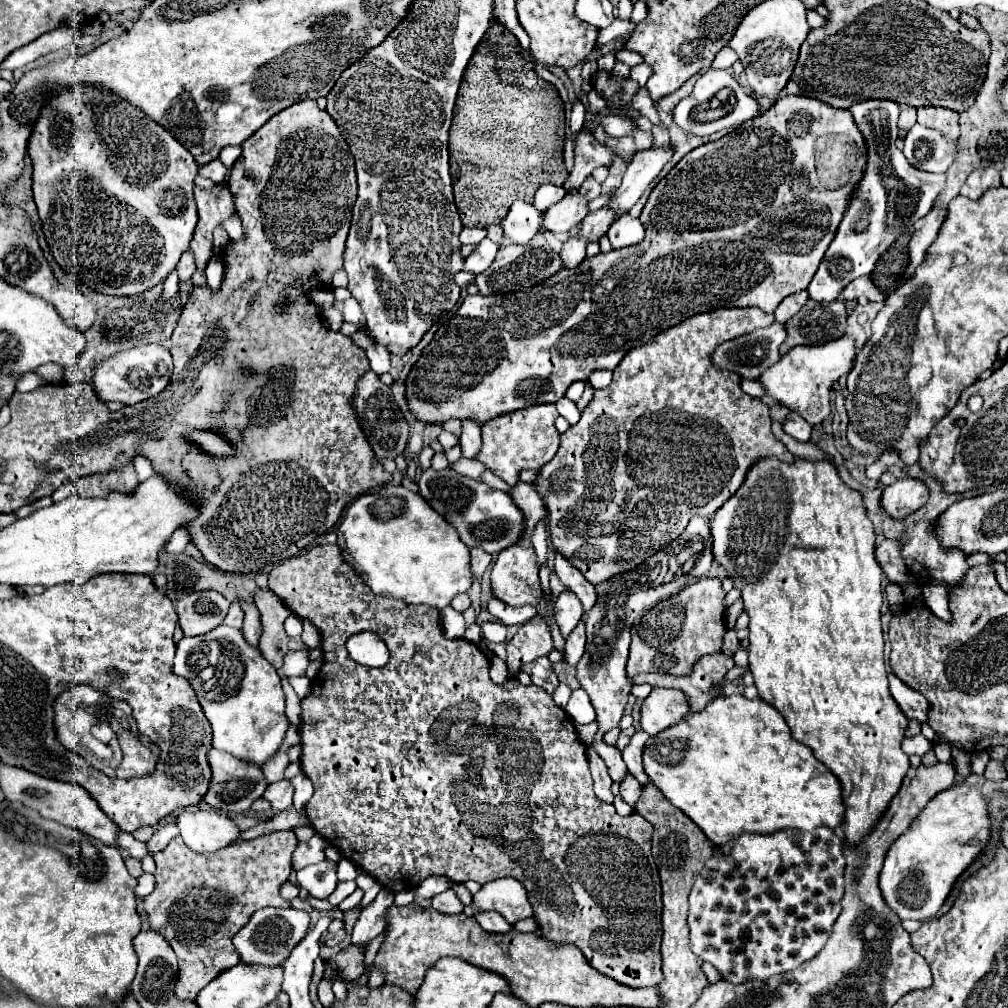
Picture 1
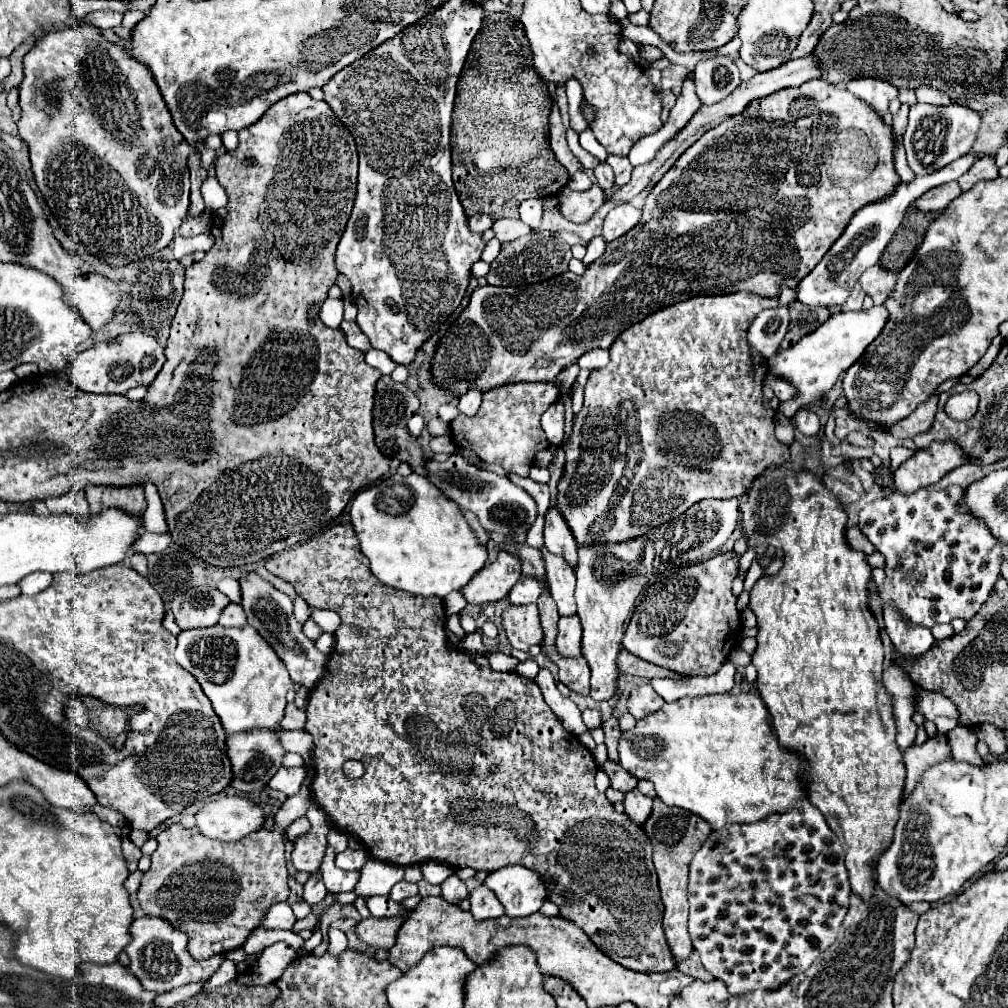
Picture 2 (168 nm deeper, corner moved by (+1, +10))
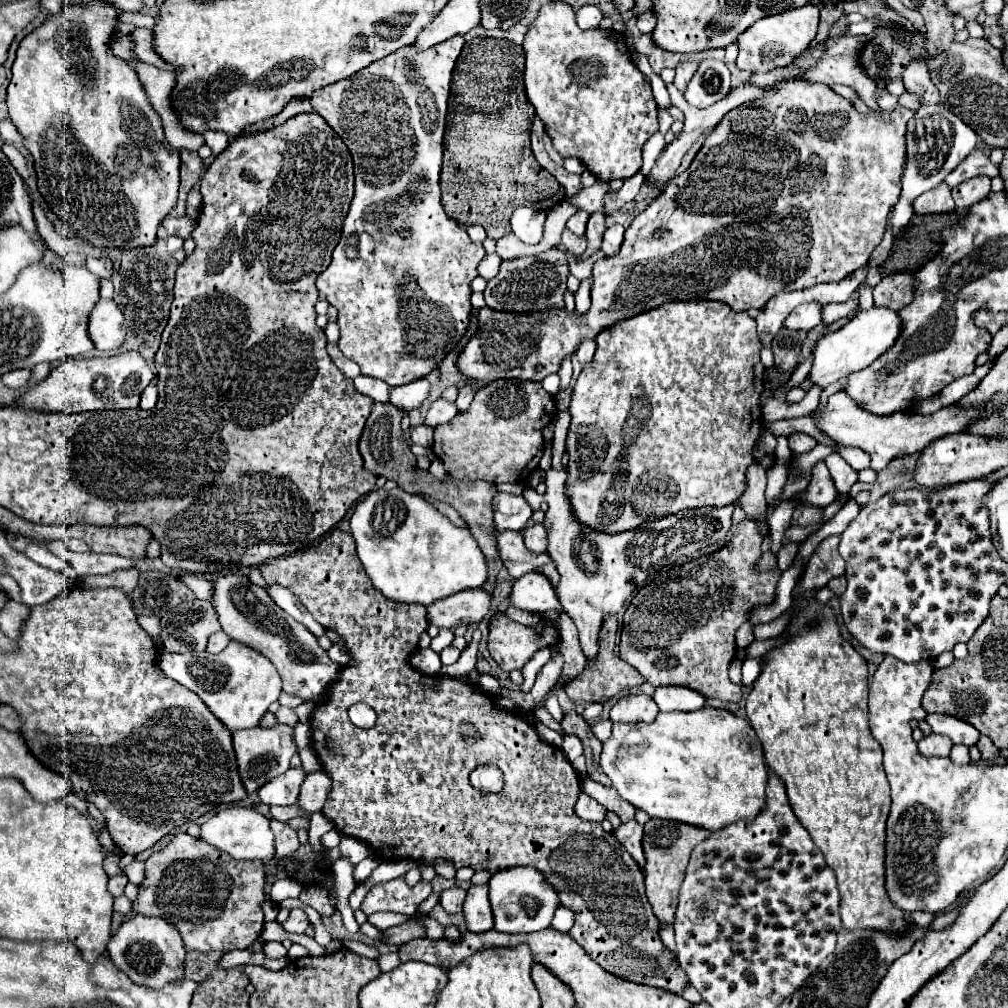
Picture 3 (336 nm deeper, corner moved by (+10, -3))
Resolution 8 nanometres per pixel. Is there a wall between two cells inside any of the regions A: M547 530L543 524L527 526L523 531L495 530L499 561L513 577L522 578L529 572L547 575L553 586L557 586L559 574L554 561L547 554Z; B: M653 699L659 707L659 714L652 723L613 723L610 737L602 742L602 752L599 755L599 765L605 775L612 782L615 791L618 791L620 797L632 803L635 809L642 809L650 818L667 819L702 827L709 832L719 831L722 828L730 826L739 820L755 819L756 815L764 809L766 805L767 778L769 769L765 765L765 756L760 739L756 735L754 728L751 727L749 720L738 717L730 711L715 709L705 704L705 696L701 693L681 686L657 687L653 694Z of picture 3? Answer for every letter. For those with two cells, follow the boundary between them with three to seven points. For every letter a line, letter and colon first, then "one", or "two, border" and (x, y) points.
A: two, border (521, 531), (523, 543), (528, 548), (535, 553), (545, 553)
B: two, border (706, 705), (691, 711), (659, 712)

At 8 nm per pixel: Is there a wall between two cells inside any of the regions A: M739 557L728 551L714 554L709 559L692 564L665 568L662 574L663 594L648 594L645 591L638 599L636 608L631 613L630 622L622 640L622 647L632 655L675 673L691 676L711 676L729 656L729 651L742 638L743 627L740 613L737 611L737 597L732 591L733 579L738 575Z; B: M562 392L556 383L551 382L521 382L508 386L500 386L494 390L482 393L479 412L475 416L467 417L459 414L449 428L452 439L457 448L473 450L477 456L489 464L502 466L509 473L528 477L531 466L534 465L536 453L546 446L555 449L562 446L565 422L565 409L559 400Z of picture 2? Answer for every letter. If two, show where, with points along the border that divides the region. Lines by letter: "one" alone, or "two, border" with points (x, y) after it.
A: one
B: two, border (558, 401), (555, 401), (540, 416), (539, 420), (548, 445)

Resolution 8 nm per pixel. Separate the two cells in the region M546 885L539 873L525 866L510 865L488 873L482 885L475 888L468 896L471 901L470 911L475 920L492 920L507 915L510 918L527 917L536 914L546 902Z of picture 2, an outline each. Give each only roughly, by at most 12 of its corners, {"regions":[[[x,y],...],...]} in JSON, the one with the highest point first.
{"regions":[[[510,865],[482,885],[510,918],[536,914],[546,902],[538,872]],[[485,885],[468,896],[475,920],[505,915],[503,904]]]}

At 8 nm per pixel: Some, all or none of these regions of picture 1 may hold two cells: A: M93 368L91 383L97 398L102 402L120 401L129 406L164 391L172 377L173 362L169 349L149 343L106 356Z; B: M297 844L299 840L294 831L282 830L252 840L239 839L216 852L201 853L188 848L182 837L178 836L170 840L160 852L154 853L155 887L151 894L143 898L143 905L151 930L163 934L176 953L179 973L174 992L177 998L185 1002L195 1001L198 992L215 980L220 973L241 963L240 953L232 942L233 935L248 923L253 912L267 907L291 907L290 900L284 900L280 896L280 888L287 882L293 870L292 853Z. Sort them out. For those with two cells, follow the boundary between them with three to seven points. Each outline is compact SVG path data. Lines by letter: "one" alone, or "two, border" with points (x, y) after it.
A: one
B: one

